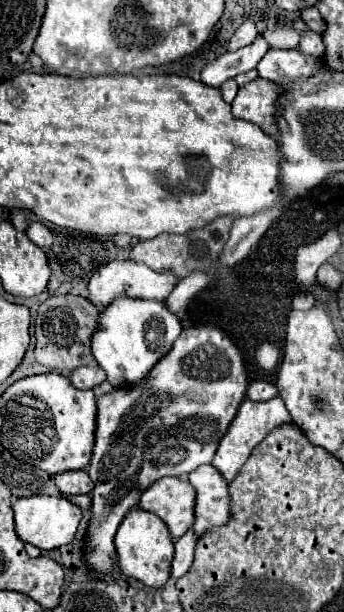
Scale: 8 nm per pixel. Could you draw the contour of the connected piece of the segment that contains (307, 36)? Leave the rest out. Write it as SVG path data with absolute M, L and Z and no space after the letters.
M313 30L303 32L303 34L301 34L301 48L299 48L299 52L321 58L323 52L325 52L325 44L323 44L321 34L315 34Z

